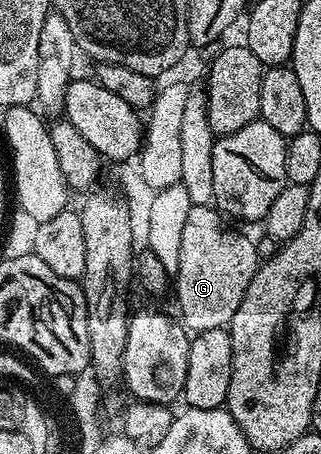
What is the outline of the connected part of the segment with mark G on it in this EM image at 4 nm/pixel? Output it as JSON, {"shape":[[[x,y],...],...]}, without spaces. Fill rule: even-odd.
{"shape":[[[211,204],[192,205],[190,215],[186,215],[186,227],[182,227],[182,247],[178,254],[178,271],[174,274],[174,293],[176,289],[176,301],[180,304],[179,320],[193,334],[231,325],[234,311],[238,311],[238,303],[242,303],[242,295],[246,295],[246,287],[250,287],[250,279],[254,279],[262,260],[257,252],[257,242],[231,229],[227,223],[225,214]]]}

